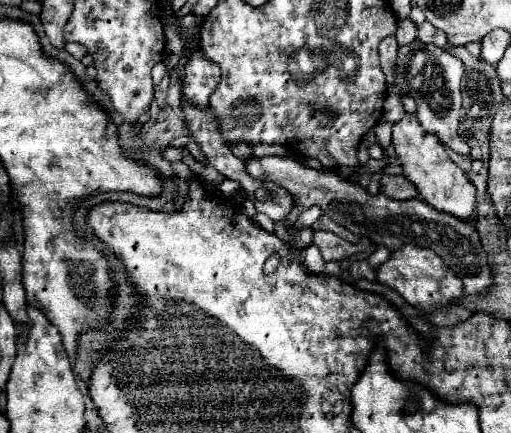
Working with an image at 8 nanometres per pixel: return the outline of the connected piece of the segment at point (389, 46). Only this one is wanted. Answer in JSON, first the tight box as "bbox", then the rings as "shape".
{"bbox":[378,37,398,85],"shape":[[[386,37],[380,47],[378,47],[378,53],[380,53],[380,67],[386,75],[386,83],[388,85],[394,85],[394,65],[396,65],[396,53],[398,53],[398,43],[396,43],[396,37]]]}

